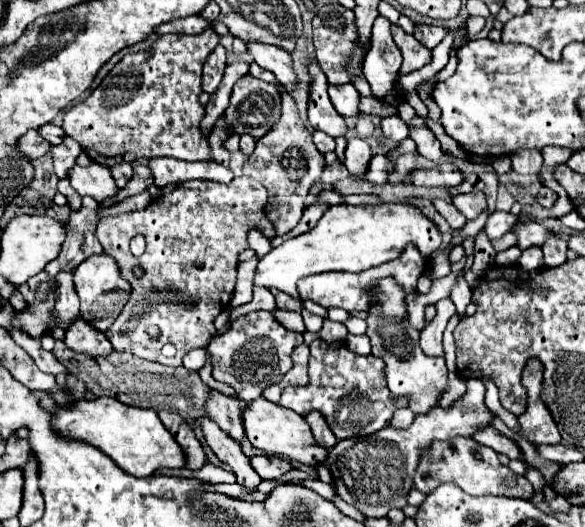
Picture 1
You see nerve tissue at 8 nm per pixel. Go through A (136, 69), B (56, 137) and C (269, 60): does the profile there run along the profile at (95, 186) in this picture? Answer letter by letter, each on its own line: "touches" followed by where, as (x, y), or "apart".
A: touches (100, 163)
B: apart
C: apart

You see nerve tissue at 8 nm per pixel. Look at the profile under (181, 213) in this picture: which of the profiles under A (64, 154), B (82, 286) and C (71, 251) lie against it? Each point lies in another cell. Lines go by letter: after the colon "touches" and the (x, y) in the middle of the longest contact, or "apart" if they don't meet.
A: apart
B: touches (118, 270)
C: touches (97, 238)

